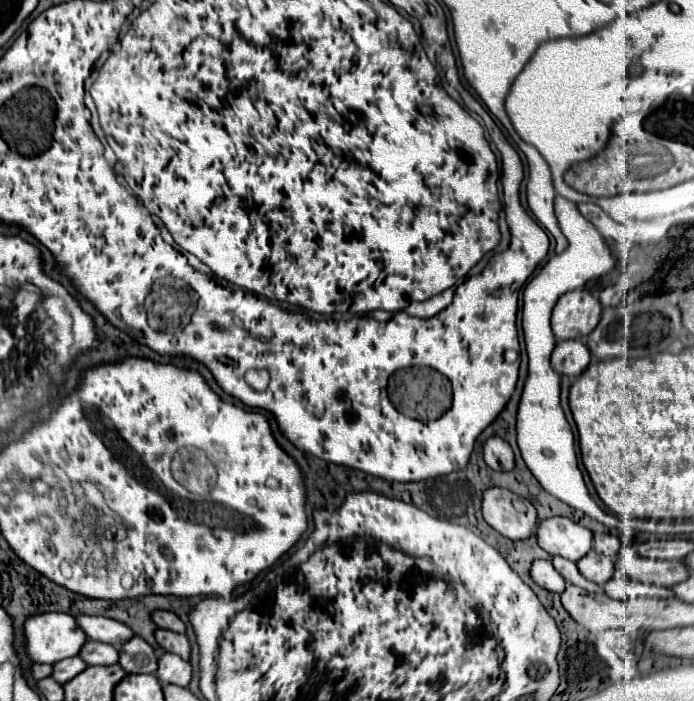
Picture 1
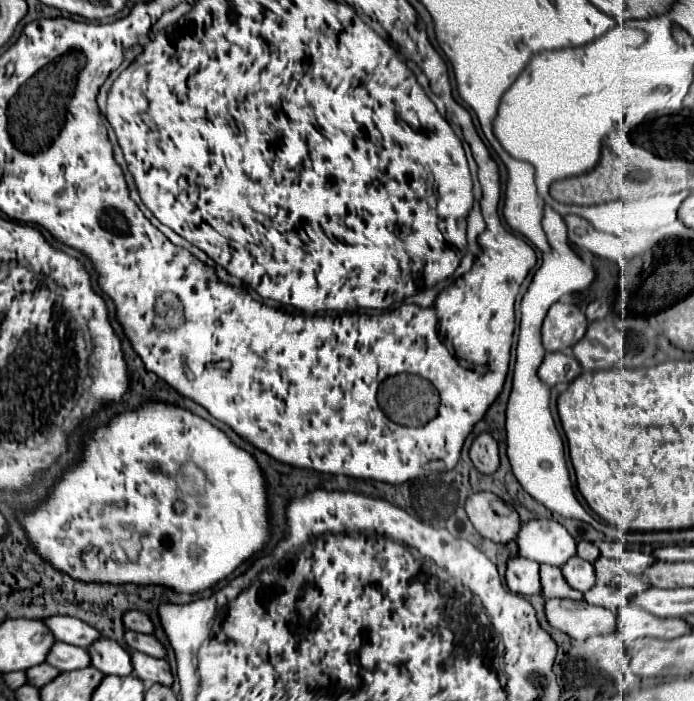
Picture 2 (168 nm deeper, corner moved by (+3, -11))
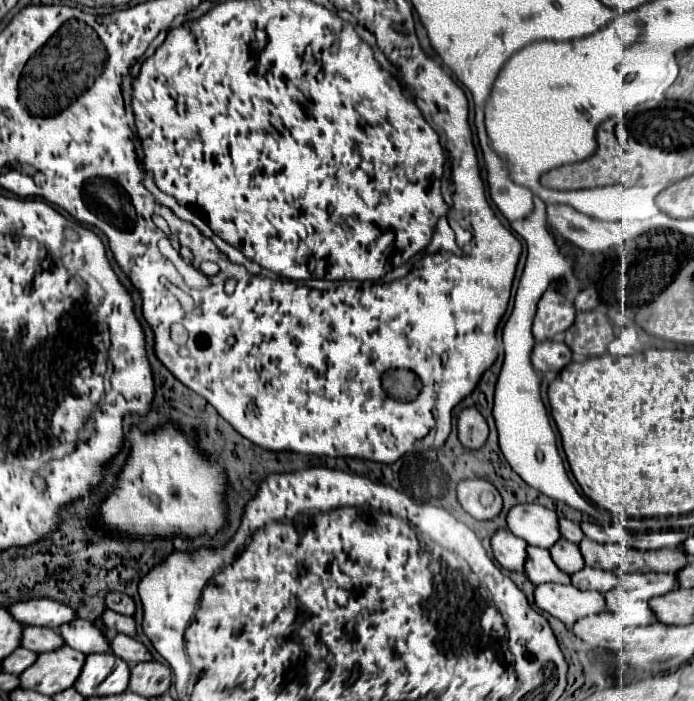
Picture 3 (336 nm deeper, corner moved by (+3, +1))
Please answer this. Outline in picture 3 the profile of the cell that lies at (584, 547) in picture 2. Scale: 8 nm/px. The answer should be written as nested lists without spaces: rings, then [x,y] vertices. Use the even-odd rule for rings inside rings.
[[[560,518],[560,524],[558,524],[558,528],[560,528],[560,534],[562,534],[562,536],[564,536],[568,542],[574,542],[574,544],[578,544],[578,540],[582,540],[582,538],[584,538],[584,534],[582,534],[580,526],[578,526],[578,524],[574,524],[572,520]]]

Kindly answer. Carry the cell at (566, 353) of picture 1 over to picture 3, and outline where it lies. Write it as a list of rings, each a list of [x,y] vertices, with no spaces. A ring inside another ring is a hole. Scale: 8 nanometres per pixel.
[[[544,340],[544,342],[534,344],[530,358],[532,358],[534,370],[560,372],[572,360],[572,352],[564,342]]]

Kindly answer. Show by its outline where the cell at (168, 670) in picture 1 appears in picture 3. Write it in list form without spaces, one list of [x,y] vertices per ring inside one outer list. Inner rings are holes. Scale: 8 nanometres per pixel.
[[[116,634],[112,640],[108,640],[108,644],[110,644],[112,652],[128,664],[138,664],[138,662],[144,662],[144,660],[152,660],[152,654],[146,650],[146,646],[132,636]]]

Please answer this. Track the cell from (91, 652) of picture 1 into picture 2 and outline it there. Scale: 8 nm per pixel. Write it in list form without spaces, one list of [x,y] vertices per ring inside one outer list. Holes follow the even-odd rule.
[[[56,642],[52,652],[48,654],[48,664],[62,672],[72,672],[90,666],[90,654],[84,648],[74,648],[64,642]]]

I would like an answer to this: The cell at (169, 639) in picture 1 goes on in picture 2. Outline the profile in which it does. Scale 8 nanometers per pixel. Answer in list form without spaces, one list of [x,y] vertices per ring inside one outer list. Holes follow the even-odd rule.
[[[128,630],[124,638],[132,650],[144,652],[144,654],[154,656],[154,658],[166,658],[166,648],[162,646],[162,642],[158,638],[150,636],[150,634],[138,634],[138,632]]]

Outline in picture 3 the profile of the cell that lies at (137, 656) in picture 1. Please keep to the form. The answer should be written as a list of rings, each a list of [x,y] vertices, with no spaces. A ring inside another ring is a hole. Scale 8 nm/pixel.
[[[76,618],[72,624],[62,624],[62,628],[58,628],[58,634],[62,636],[66,646],[70,646],[78,652],[84,652],[84,654],[110,650],[110,644],[108,644],[104,632],[98,630],[88,620]]]

